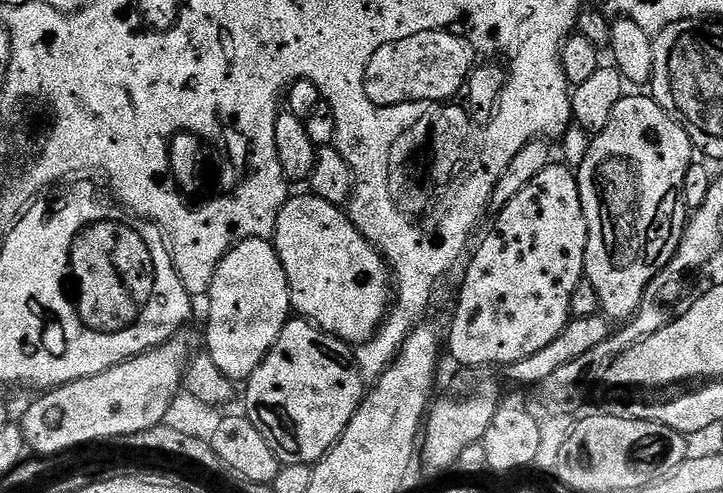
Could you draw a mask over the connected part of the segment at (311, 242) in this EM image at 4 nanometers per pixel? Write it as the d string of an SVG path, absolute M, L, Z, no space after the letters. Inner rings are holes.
M305 194L305 196L296 196L293 200L285 199L280 206L280 213L274 225L274 243L276 253L282 262L282 270L286 270L286 278L290 286L290 298L292 299L292 311L297 317L312 321L317 328L323 332L330 332L344 341L349 346L359 346L365 344L367 340L372 339L380 330L381 324L384 323L385 316L390 311L390 305L394 300L394 277L388 267L388 261L381 256L380 251L359 230L352 224L347 211L343 207L326 202L322 198Z

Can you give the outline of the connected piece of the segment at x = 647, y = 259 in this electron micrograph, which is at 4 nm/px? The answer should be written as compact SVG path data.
M625 94L618 102L618 106L614 106L614 114L610 114L610 122L606 122L603 130L591 137L591 144L585 160L581 162L576 172L578 190L582 198L582 210L588 227L588 241L586 242L586 254L584 255L584 274L598 294L600 312L613 322L619 321L619 316L631 318L636 315L641 302L644 300L644 293L652 285L652 279L661 275L674 258L676 247L680 245L680 239L684 236L686 209L682 199L682 189L686 178L686 170L694 163L692 152L694 153L694 145L692 139L686 134L684 127L648 94Z

